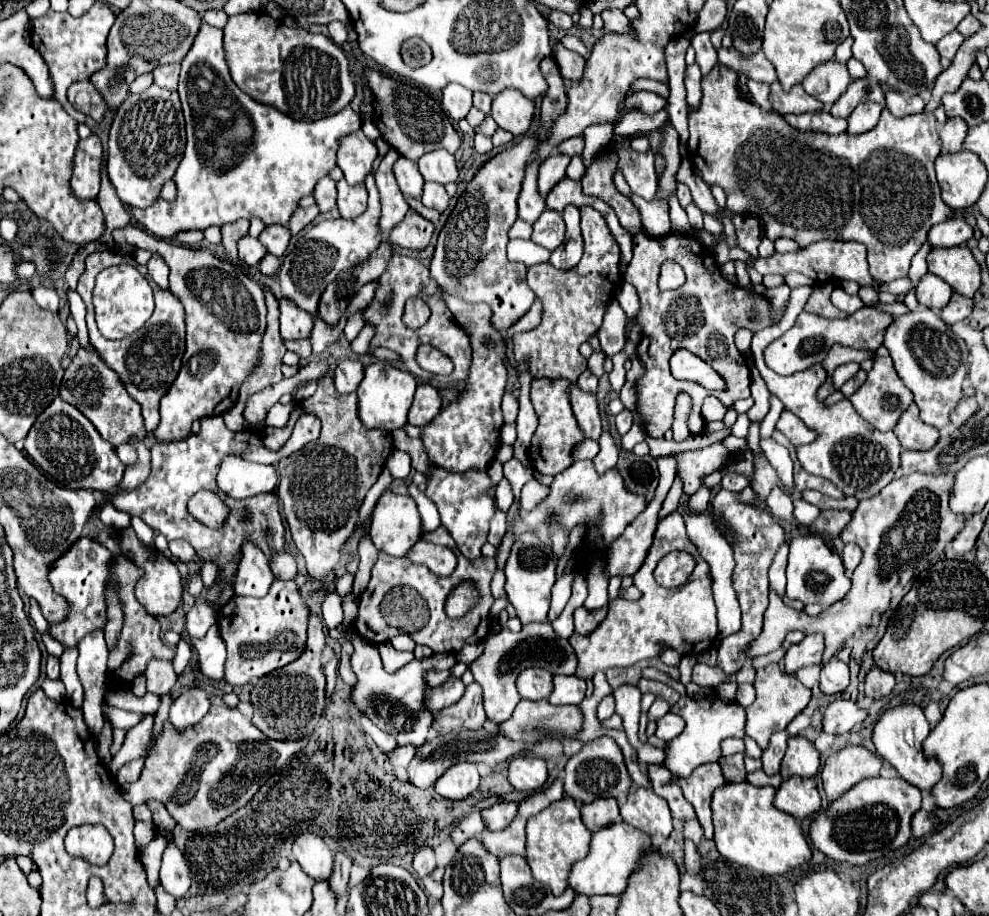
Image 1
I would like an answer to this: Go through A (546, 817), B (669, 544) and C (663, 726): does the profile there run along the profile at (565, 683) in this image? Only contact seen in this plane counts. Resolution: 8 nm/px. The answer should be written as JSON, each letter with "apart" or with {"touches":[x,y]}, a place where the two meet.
{"A":"apart","B":{"touches":[579,677]},"C":"apart"}

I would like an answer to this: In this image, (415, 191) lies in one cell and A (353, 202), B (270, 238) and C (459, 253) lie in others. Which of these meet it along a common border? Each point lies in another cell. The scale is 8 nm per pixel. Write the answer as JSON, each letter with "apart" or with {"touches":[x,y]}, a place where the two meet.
{"A":"apart","B":"apart","C":"apart"}

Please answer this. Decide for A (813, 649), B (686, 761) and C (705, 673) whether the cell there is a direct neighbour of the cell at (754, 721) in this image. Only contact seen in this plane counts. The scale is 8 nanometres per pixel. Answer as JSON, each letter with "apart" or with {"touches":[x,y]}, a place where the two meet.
{"A":{"touches":[786,671]},"B":{"touches":[745,721]},"C":"apart"}

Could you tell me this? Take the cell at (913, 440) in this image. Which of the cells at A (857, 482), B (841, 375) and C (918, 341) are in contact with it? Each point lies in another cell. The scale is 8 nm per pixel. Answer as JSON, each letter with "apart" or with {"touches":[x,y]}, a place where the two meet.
{"A":{"touches":[898,438]},"B":"apart","C":{"touches":[922,419]}}

